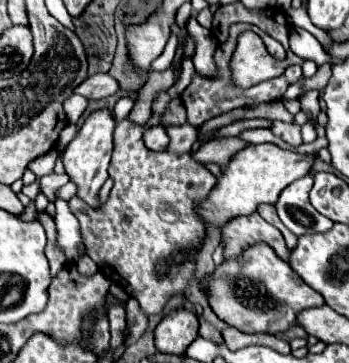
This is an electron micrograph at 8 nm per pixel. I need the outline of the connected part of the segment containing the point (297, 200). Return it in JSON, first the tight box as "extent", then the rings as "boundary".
{"extent":[277,176,333,236],"boundary":[[[303,176],[301,180],[295,180],[289,188],[285,188],[285,192],[281,192],[277,202],[277,214],[281,222],[297,236],[327,232],[333,228],[333,222],[321,216],[309,204],[311,188],[313,188],[313,176]]]}

